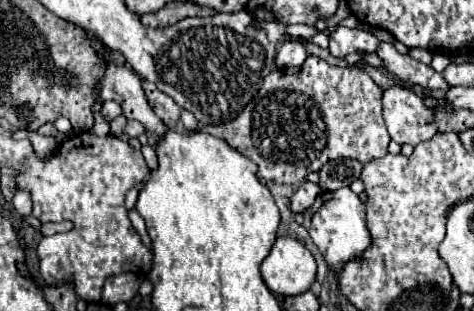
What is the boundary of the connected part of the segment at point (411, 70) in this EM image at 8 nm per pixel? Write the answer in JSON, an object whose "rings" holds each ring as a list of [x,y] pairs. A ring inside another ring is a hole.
{"rings":[[[379,43],[377,55],[383,61],[383,69],[403,83],[421,85],[431,91],[437,91],[437,89],[447,91],[449,89],[447,81],[439,73],[435,73],[431,67],[411,59],[409,55],[401,55],[391,43]]]}

